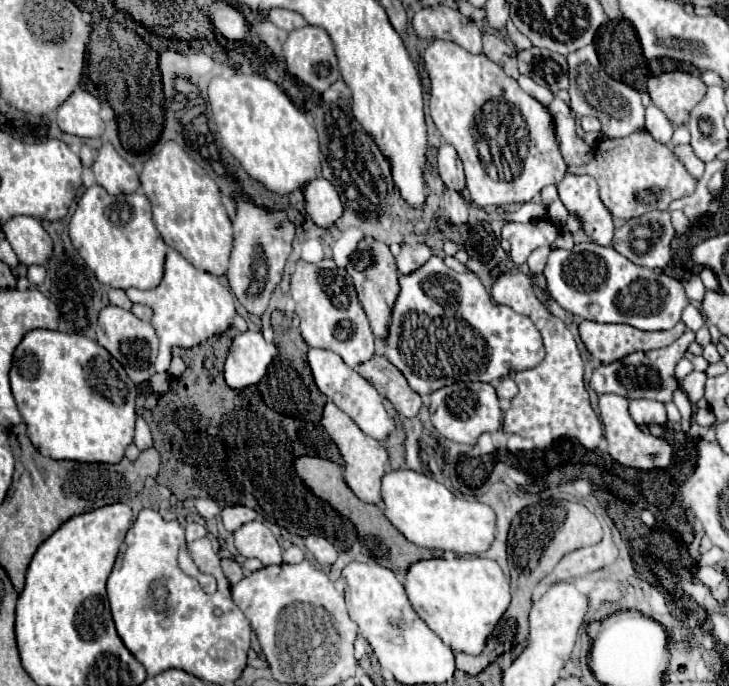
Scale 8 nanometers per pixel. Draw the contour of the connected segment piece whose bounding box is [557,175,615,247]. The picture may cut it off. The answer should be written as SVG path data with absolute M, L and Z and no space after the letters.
M565 175L559 189L559 199L569 213L577 215L585 235L599 245L613 245L613 217L601 203L597 183L587 175Z

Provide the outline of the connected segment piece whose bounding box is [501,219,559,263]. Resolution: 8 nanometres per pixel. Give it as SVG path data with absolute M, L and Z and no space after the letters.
M547 219L529 223L507 223L501 235L511 243L511 259L515 263L525 263L527 255L533 249L537 249L539 245L551 245L557 239L559 227Z

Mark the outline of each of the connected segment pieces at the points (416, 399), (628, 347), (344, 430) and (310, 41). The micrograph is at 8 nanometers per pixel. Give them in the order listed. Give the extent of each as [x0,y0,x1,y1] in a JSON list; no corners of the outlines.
[[357,355,421,417],[579,321,685,363],[321,401,387,503],[283,25,339,91]]

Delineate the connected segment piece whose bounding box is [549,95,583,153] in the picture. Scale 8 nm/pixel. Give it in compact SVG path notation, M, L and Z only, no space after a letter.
M553 95L549 111L551 111L553 121L555 121L555 131L557 131L557 139L559 139L561 151L563 153L583 151L583 141L575 133L575 119L571 117L569 107L557 95Z

